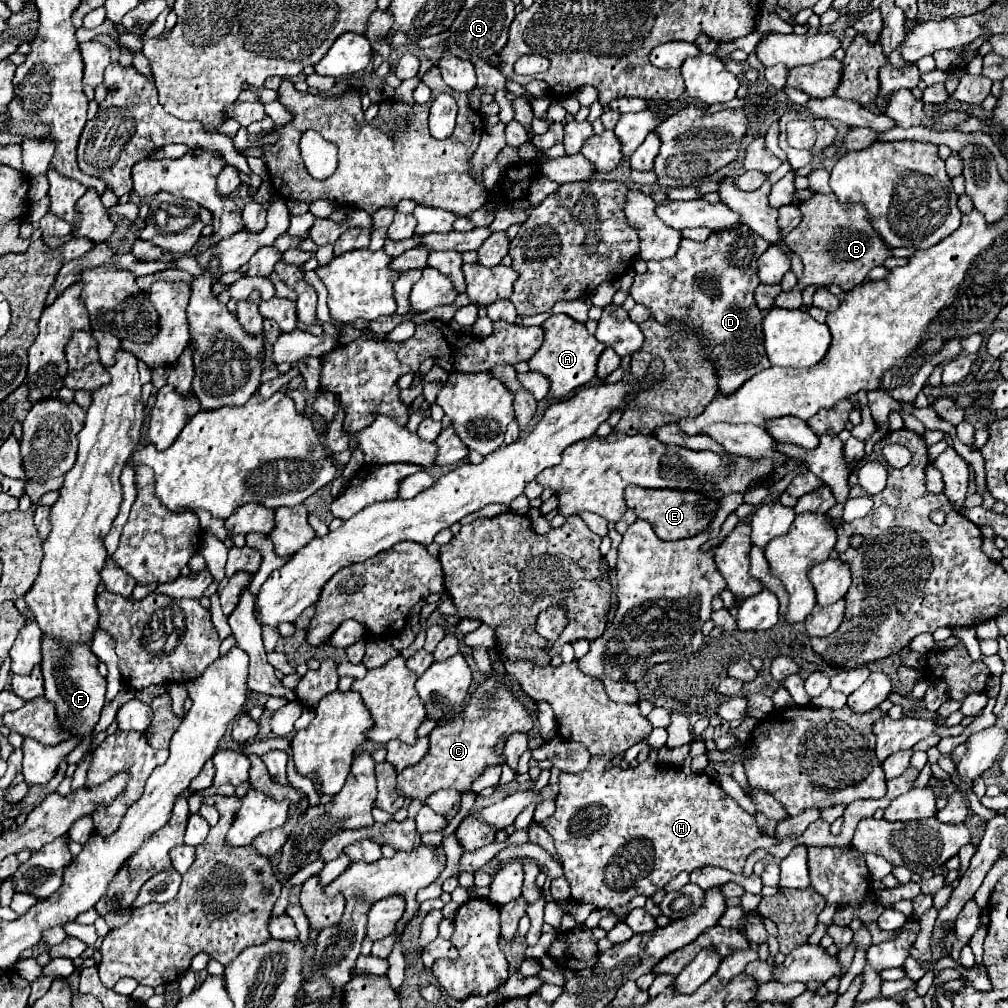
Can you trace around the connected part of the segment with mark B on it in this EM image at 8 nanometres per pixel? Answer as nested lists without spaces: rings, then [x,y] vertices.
[[[816,193],[810,201],[800,205],[800,211],[804,219],[796,229],[792,229],[792,233],[784,237],[784,243],[800,255],[804,263],[804,273],[794,289],[784,291],[776,297],[776,307],[800,309],[802,291],[808,285],[840,285],[844,291],[848,291],[860,285],[860,281],[866,279],[870,269],[882,265],[882,261],[890,257],[890,247],[880,241],[878,233],[872,229],[872,223],[866,219],[866,211],[862,205],[846,207],[836,199],[834,193]]]

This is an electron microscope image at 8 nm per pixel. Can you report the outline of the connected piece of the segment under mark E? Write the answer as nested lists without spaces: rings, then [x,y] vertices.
[[[628,485],[628,489],[624,491],[624,501],[628,509],[632,509],[640,519],[650,521],[654,533],[660,539],[686,539],[704,531],[718,509],[718,501],[702,493],[674,489],[644,489],[636,485]]]

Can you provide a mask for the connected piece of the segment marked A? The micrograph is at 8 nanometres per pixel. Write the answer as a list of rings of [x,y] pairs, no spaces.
[[[552,315],[546,319],[544,327],[544,343],[528,361],[530,371],[538,371],[550,379],[550,395],[552,397],[566,397],[574,389],[586,385],[596,375],[596,363],[602,351],[606,349],[604,343],[596,341],[584,327],[584,323],[574,321],[568,315]]]

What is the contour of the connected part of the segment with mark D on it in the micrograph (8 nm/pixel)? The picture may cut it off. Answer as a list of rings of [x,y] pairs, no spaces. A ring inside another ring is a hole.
[[[748,225],[712,233],[702,243],[684,239],[674,257],[648,261],[648,271],[636,275],[630,289],[632,299],[646,305],[658,323],[686,323],[708,339],[704,351],[716,365],[718,393],[724,393],[724,397],[740,389],[758,371],[772,367],[764,353],[760,329],[764,313],[754,301],[754,291],[760,285],[758,259],[768,247],[770,243]]]

